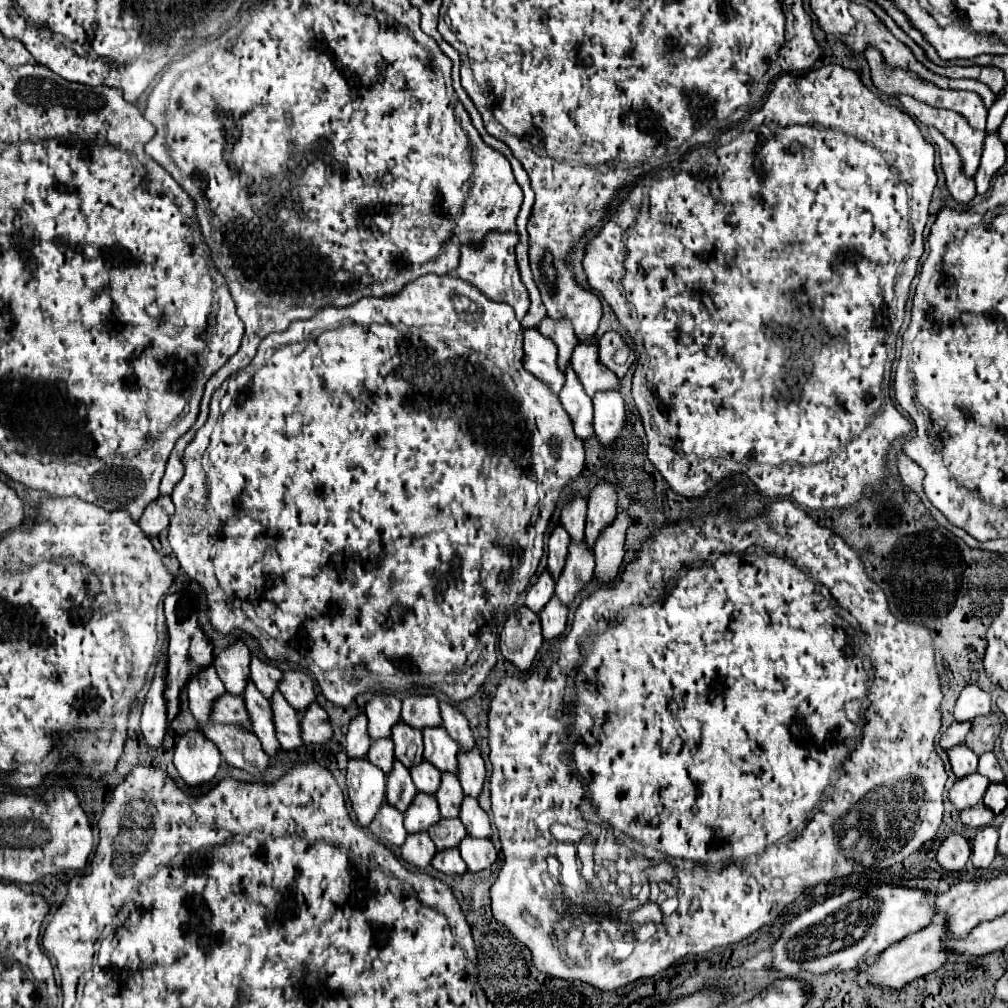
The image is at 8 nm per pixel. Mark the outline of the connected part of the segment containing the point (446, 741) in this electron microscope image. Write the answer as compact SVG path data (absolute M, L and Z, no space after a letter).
M426 728L424 732L424 760L434 764L440 772L458 772L458 744L448 732L438 728Z

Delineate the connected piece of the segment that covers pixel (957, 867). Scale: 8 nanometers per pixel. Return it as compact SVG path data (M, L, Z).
M952 834L940 844L936 852L936 862L946 872L960 872L966 866L970 854L972 852L970 852L970 844L966 842L966 838Z

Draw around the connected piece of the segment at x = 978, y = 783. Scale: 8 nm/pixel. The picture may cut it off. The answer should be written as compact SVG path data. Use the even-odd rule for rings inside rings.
M974 772L972 776L966 776L964 780L958 780L954 784L954 788L950 790L950 802L954 804L954 808L958 812L962 812L966 808L972 808L972 806L976 806L976 804L982 802L988 784L990 782L986 782L984 776L978 776Z

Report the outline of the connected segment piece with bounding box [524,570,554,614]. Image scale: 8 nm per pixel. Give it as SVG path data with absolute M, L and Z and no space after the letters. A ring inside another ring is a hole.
M544 570L544 572L540 574L538 582L528 590L524 604L526 604L534 614L540 614L542 608L550 602L552 596L554 596L554 580L552 580L550 572Z

